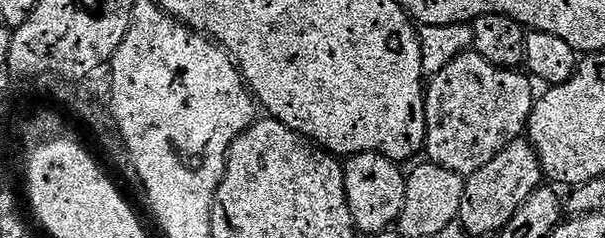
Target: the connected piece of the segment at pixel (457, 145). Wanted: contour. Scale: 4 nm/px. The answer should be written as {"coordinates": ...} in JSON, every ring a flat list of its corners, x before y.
{"coordinates":[[474,51,462,53,426,82,423,110,427,124,425,157,458,175,475,173,509,143,520,140,537,100,526,72,500,69]]}

